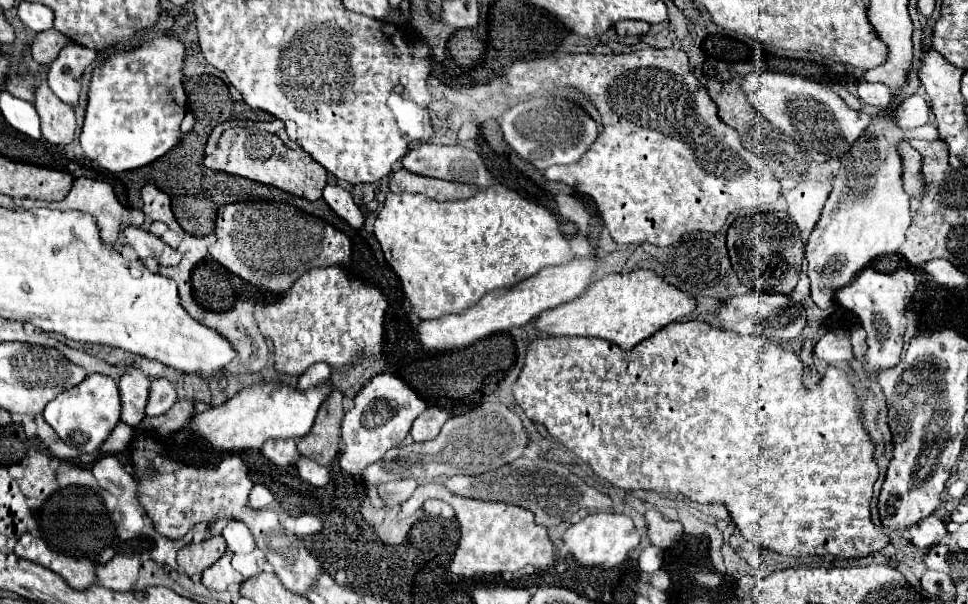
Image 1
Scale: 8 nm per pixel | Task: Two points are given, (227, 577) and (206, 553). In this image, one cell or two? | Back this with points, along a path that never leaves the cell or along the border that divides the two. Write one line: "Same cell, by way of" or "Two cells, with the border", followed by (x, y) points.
Two cells, with the border (199, 579), (200, 576), (202, 576), (203, 571), (205, 571), (205, 569), (211, 567), (213, 563), (216, 563), (225, 554)

